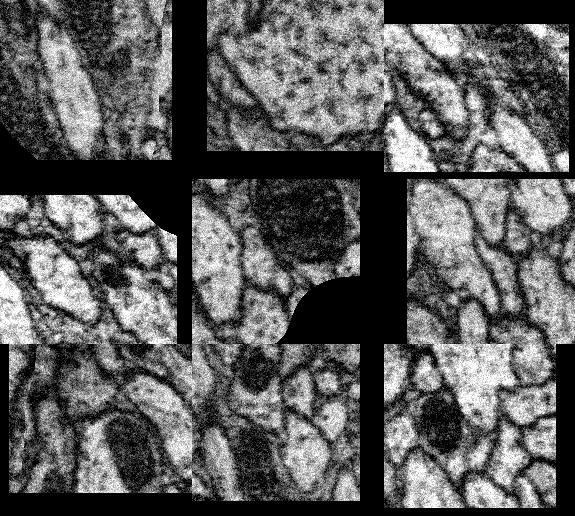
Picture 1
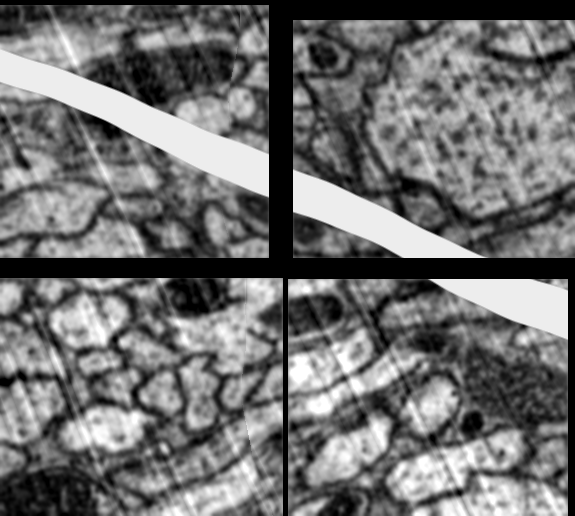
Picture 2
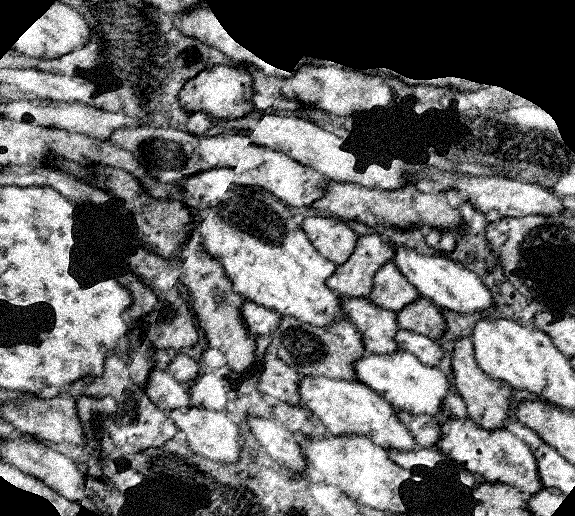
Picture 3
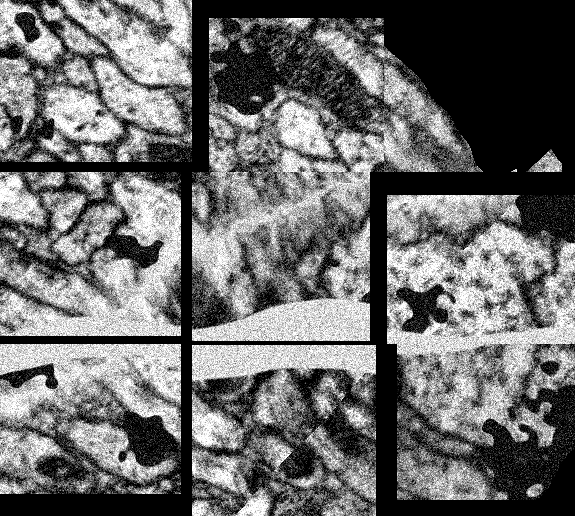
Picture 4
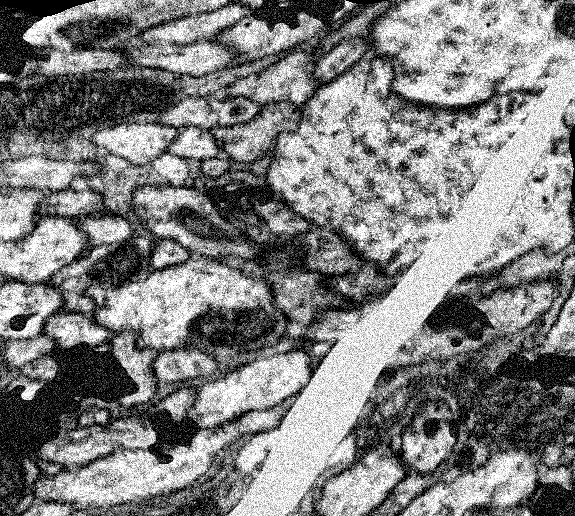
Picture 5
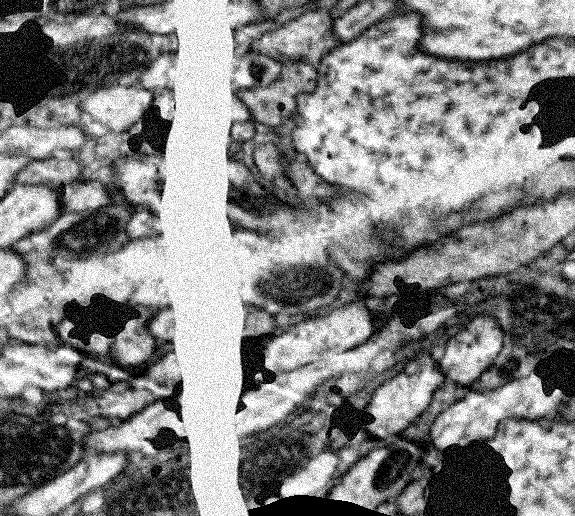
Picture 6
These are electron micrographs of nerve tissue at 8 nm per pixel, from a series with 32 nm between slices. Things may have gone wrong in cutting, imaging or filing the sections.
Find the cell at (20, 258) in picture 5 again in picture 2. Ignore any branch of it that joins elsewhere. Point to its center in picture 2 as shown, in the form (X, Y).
(112, 242)

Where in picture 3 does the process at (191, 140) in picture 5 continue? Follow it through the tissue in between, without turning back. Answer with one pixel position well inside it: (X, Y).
(166, 391)

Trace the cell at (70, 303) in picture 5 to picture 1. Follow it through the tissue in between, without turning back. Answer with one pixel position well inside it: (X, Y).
(446, 437)

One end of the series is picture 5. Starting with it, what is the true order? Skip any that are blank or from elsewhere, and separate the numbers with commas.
5, 6, 2, 4, 1, 3

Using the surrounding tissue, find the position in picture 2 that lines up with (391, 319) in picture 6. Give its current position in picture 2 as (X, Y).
(386, 353)

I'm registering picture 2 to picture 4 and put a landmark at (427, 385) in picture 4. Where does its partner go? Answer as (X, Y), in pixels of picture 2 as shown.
(486, 192)

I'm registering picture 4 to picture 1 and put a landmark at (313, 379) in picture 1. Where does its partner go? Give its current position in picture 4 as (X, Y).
(302, 180)

